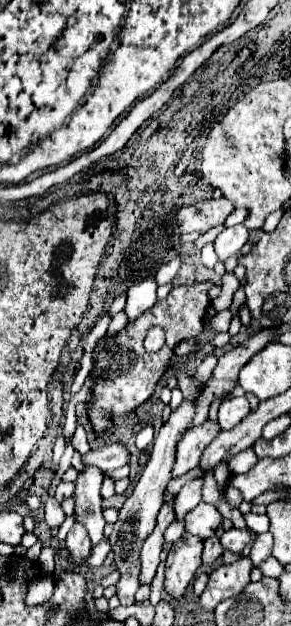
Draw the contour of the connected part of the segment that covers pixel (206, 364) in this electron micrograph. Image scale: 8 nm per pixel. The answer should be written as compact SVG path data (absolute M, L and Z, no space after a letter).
M206 355L206 359L200 363L200 367L196 369L196 377L202 381L202 385L208 381L208 375L212 373L212 367L216 365L216 357L214 355Z

